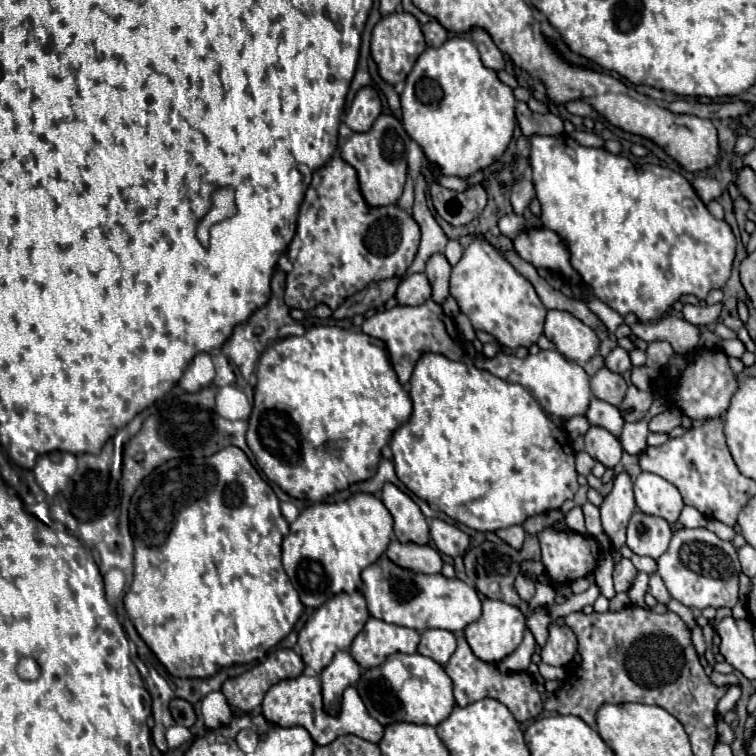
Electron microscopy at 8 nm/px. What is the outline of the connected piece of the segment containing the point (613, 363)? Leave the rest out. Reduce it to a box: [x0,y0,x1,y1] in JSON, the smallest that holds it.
[604,346,632,374]

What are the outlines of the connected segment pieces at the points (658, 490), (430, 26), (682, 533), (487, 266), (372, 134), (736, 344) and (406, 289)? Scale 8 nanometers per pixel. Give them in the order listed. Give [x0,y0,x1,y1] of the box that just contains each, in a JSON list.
[[634,472,684,526],[422,20,448,48],[656,528,740,608],[450,238,548,350],[342,114,410,208],[719,339,746,359],[396,274,430,306]]

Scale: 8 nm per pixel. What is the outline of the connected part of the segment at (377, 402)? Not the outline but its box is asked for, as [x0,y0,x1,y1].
[246,326,412,502]

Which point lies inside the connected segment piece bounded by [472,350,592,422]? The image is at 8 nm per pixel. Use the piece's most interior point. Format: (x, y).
(562, 388)

